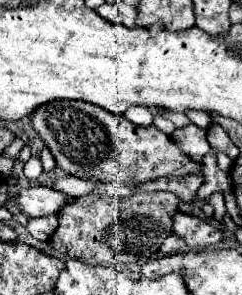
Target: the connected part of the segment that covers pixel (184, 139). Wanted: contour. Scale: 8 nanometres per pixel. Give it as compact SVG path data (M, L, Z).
M195 124L177 128L171 138L187 156L196 162L201 162L205 154L211 150L207 136L205 136L205 130L201 130Z

